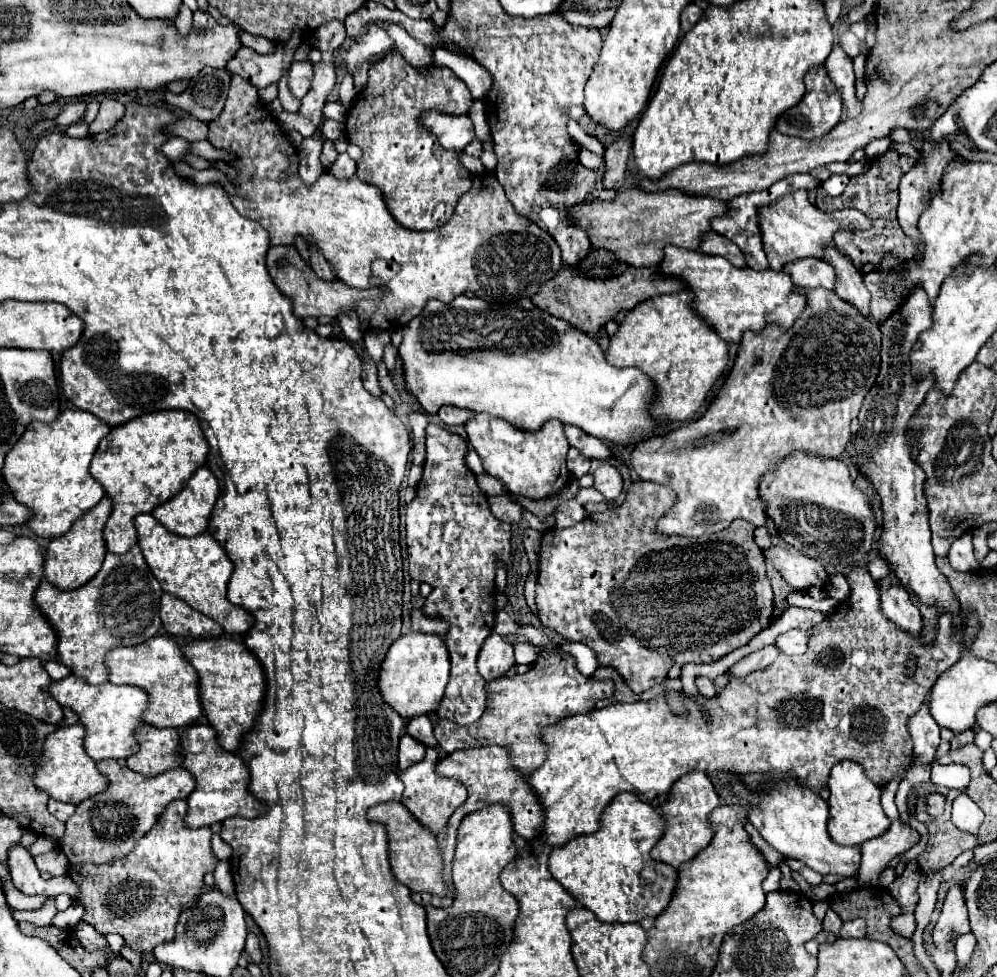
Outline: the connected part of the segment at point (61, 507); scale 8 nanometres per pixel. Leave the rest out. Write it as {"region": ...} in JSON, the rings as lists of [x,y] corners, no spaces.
{"region":[[[65,409],[53,423],[31,423],[9,451],[1,475],[15,493],[15,499],[33,509],[35,517],[27,525],[35,535],[53,539],[67,533],[77,519],[101,501],[105,491],[91,477],[89,465],[109,429],[93,413]]]}

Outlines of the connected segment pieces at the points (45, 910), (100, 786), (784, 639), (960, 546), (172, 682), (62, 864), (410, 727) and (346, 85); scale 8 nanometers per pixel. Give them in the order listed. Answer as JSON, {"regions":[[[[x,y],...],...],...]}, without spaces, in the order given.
{"regions":[[[[49,897],[41,909],[35,909],[35,911],[15,911],[15,913],[13,913],[15,921],[29,921],[29,923],[33,923],[33,925],[37,925],[37,927],[49,925],[55,915],[57,915],[55,897]]],[[[81,723],[61,725],[55,733],[47,735],[45,751],[43,751],[43,757],[41,757],[37,775],[35,775],[35,783],[39,789],[47,791],[49,797],[77,805],[77,803],[105,791],[109,781],[97,769],[97,763],[93,759],[89,759],[83,739],[85,739],[85,727]]],[[[791,629],[787,631],[787,635],[779,635],[775,643],[777,647],[781,647],[785,655],[803,655],[809,637],[811,637],[809,629]]],[[[965,533],[961,535],[949,549],[949,563],[955,571],[963,571],[963,573],[969,573],[969,571],[975,571],[977,569],[977,563],[975,563],[975,557],[973,557],[973,543],[971,543],[971,533]]],[[[151,637],[139,645],[131,647],[119,647],[109,651],[109,681],[115,685],[137,685],[143,687],[149,693],[149,707],[143,715],[143,721],[147,721],[153,727],[189,727],[193,725],[201,715],[201,695],[199,695],[199,675],[195,667],[181,655],[181,647],[171,637]]],[[[59,849],[37,855],[35,863],[37,863],[39,871],[49,871],[53,877],[55,875],[67,875],[67,867],[69,867],[69,861],[65,859],[65,855]]],[[[419,715],[419,717],[413,717],[409,723],[407,723],[407,727],[405,727],[405,731],[413,737],[413,739],[419,739],[423,745],[427,745],[427,747],[439,747],[439,743],[437,743],[437,739],[435,739],[435,735],[433,735],[433,725],[431,725],[431,719],[427,717],[427,715]]],[[[346,73],[339,88],[339,100],[348,109],[356,98],[357,92],[354,89],[353,76],[350,73]]]]}

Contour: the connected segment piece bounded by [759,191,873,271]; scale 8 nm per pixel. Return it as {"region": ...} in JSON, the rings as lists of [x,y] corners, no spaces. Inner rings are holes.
{"region":[[[795,191],[793,195],[787,195],[785,199],[779,199],[777,203],[763,207],[759,211],[759,223],[763,233],[763,249],[769,259],[769,267],[775,271],[781,271],[787,263],[803,257],[815,257],[823,259],[825,249],[833,241],[833,235],[837,233],[837,225],[843,229],[871,229],[873,221],[863,215],[857,209],[841,209],[833,213],[823,213],[815,205],[809,203],[805,191]],[[837,217],[843,221],[837,223]]]}

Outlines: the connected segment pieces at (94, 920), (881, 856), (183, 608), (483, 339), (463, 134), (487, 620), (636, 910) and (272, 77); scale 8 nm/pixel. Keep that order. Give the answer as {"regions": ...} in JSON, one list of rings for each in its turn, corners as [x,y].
{"regions":[[[[173,801],[165,807],[161,821],[137,841],[137,847],[125,859],[107,865],[83,863],[71,867],[69,877],[81,887],[79,901],[85,905],[83,921],[97,927],[103,935],[119,933],[125,943],[141,939],[139,947],[143,951],[173,939],[181,911],[203,893],[203,875],[215,871],[219,863],[211,851],[211,829],[189,829],[185,815],[187,801]]],[[[901,819],[893,821],[889,831],[881,837],[869,839],[861,845],[863,859],[861,859],[861,875],[859,885],[861,887],[875,887],[879,883],[879,873],[887,867],[887,863],[911,847],[919,843],[921,835],[917,829],[913,829],[909,823],[903,823]]],[[[163,593],[161,597],[161,621],[167,633],[177,637],[219,637],[223,635],[223,627],[189,607],[179,597],[173,597],[171,593]]],[[[457,297],[453,299],[453,303],[445,305],[441,301],[429,301],[423,309],[421,315],[417,315],[415,319],[411,319],[405,329],[403,329],[403,341],[399,345],[399,355],[403,359],[403,367],[405,367],[405,387],[417,397],[419,405],[427,411],[427,413],[437,413],[441,405],[455,405],[455,407],[467,407],[473,411],[485,411],[489,415],[497,415],[505,421],[509,421],[511,425],[515,425],[521,431],[527,433],[535,433],[541,429],[541,425],[549,419],[559,419],[561,423],[569,423],[579,427],[581,431],[585,431],[587,435],[593,435],[597,439],[603,441],[611,441],[611,443],[619,443],[619,445],[627,445],[631,443],[635,437],[651,437],[651,435],[665,435],[667,423],[661,423],[657,417],[653,417],[651,413],[651,401],[655,399],[655,383],[637,367],[613,367],[607,363],[605,359],[605,351],[599,347],[599,343],[585,335],[583,331],[577,331],[571,323],[567,323],[565,319],[557,319],[553,315],[549,315],[547,311],[541,311],[537,305],[531,303],[531,299],[519,299],[515,303],[487,303],[479,297]]],[[[429,111],[429,115],[425,115],[425,127],[429,127],[439,143],[445,149],[455,149],[455,151],[463,151],[473,139],[473,121],[469,115],[441,115],[437,111]]],[[[429,425],[427,427],[427,455],[425,455],[425,465],[423,465],[423,477],[421,477],[421,481],[419,481],[419,485],[417,485],[417,497],[407,505],[407,509],[405,509],[405,527],[407,527],[407,551],[409,551],[409,575],[411,575],[411,579],[415,579],[415,581],[421,581],[421,583],[429,583],[431,587],[433,587],[433,591],[431,591],[431,595],[425,599],[425,605],[423,605],[423,611],[427,613],[427,615],[431,615],[431,617],[443,617],[443,619],[447,619],[449,621],[449,633],[447,633],[447,637],[445,637],[445,643],[447,643],[447,649],[449,649],[449,655],[451,655],[451,679],[449,679],[449,685],[447,685],[447,689],[445,689],[445,697],[443,697],[443,701],[441,701],[441,705],[439,705],[439,709],[437,709],[437,715],[439,717],[443,717],[443,719],[449,719],[449,721],[455,721],[457,725],[471,725],[471,723],[475,723],[481,715],[483,715],[483,711],[485,711],[485,701],[487,701],[487,693],[485,693],[485,679],[479,675],[479,671],[477,671],[477,653],[479,653],[479,649],[481,649],[481,645],[483,645],[483,641],[487,639],[487,635],[491,633],[491,629],[493,629],[493,623],[495,623],[495,559],[499,557],[507,567],[511,565],[511,525],[509,523],[503,523],[503,521],[499,521],[499,519],[495,519],[493,517],[493,513],[491,513],[491,509],[489,509],[489,503],[487,503],[487,497],[481,493],[481,489],[477,487],[477,481],[475,481],[475,475],[473,475],[473,471],[465,465],[465,455],[467,455],[467,441],[463,439],[463,437],[459,437],[459,435],[455,435],[455,433],[451,433],[451,431],[447,431],[447,429],[443,429],[443,427],[439,427],[439,425]]],[[[621,793],[605,807],[597,833],[577,835],[569,843],[551,851],[549,871],[571,895],[575,895],[575,899],[583,907],[591,909],[597,919],[605,923],[637,923],[643,917],[657,917],[667,909],[677,889],[677,869],[667,863],[655,861],[649,855],[657,839],[661,839],[665,833],[665,821],[667,819],[651,803],[641,801],[633,793]]],[[[293,35],[287,45],[277,45],[269,55],[259,55],[249,47],[241,47],[228,62],[227,69],[233,75],[241,75],[257,89],[269,87],[281,79],[287,67],[291,67],[293,51],[299,47],[301,35]]]]}

